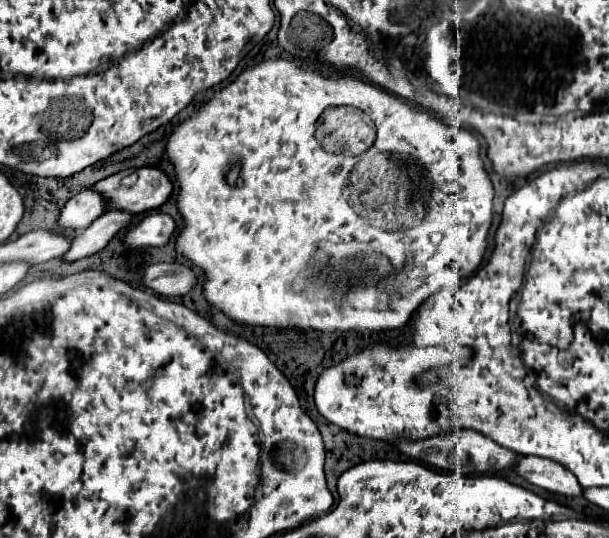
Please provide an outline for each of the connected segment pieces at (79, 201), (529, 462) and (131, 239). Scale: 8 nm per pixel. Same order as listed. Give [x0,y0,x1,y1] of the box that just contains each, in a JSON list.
[[60,189,108,231],[514,455,584,497],[124,213,176,247]]

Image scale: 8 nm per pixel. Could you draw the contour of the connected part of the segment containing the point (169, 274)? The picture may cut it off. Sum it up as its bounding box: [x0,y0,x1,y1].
[144,263,198,297]

